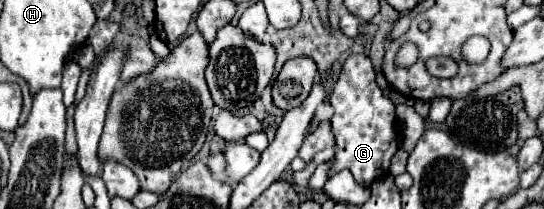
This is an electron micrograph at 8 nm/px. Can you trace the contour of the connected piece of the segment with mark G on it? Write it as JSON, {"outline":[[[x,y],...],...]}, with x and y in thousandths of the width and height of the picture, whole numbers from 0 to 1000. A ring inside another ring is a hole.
{"outline":[[[647,258],[636,278],[618,392],[610,402],[603,488],[614,517],[614,555],[607,584],[610,641],[618,660],[618,746],[610,766],[603,852],[640,804],[662,890],[676,890],[699,842],[713,833],[717,756],[732,718],[732,651],[724,612],[728,507],[695,421],[688,383],[688,325],[676,268]]]}

